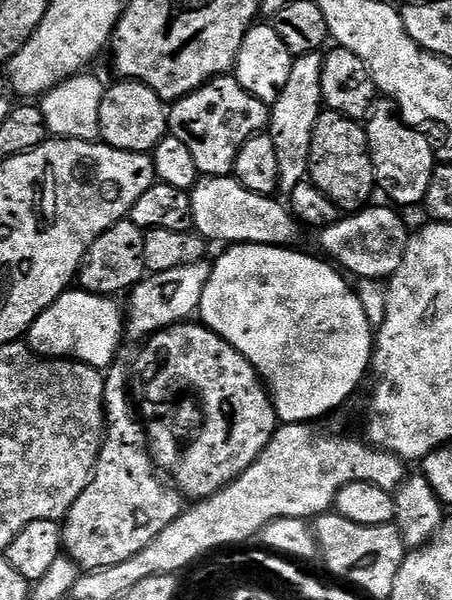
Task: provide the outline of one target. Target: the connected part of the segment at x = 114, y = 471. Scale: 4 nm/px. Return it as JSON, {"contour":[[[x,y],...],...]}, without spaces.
{"contour":[[[121,362],[111,364],[104,379],[104,439],[94,464],[94,475],[60,524],[65,555],[79,569],[88,572],[128,562],[132,554],[140,554],[184,510],[183,497],[173,487],[166,488],[158,477],[159,469],[150,459],[146,433],[134,417],[126,393],[125,366]]]}

